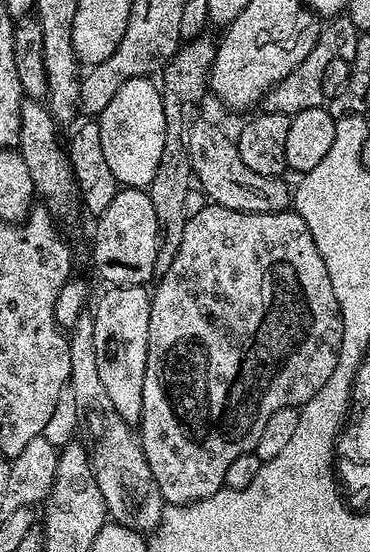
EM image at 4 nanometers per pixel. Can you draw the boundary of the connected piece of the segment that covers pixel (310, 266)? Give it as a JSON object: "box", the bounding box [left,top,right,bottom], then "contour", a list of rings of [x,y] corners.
{"box":[140,204,342,506],"contour":[[[207,204],[202,211],[187,217],[183,239],[180,248],[176,251],[175,259],[172,260],[171,267],[157,279],[157,282],[158,287],[153,287],[150,300],[148,356],[146,357],[146,371],[144,372],[144,404],[142,405],[142,421],[140,423],[140,441],[144,456],[148,460],[148,468],[152,468],[152,476],[162,493],[163,503],[185,506],[188,502],[199,502],[201,498],[212,496],[216,491],[226,486],[228,464],[232,464],[232,460],[236,460],[236,456],[244,456],[257,451],[260,432],[264,432],[264,424],[268,424],[272,412],[280,412],[280,408],[288,408],[289,406],[301,408],[308,400],[312,400],[312,396],[316,396],[316,392],[320,392],[320,388],[324,388],[328,376],[332,376],[332,368],[336,368],[336,360],[340,352],[340,340],[342,339],[342,317],[340,316],[340,304],[336,300],[336,292],[332,292],[332,280],[328,280],[328,268],[324,268],[324,260],[316,248],[316,240],[312,240],[312,232],[308,232],[308,224],[304,224],[304,220],[299,214],[290,208],[276,211],[275,214],[253,214],[252,212],[233,211],[232,208]]]}

